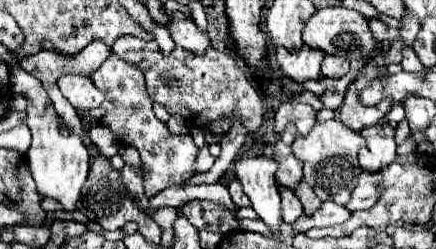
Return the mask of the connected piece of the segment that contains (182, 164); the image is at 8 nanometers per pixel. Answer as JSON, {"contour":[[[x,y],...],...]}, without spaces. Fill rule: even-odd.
{"contour":[[[114,52],[108,56],[108,60],[92,74],[92,82],[98,90],[104,92],[104,102],[102,106],[88,110],[88,114],[84,114],[80,120],[82,124],[90,122],[92,124],[100,124],[100,126],[108,126],[112,130],[112,134],[128,146],[134,146],[140,156],[142,156],[142,164],[144,164],[144,194],[148,198],[156,196],[158,192],[162,192],[168,186],[180,184],[182,180],[192,176],[192,162],[196,160],[198,148],[192,140],[192,136],[172,136],[166,128],[164,122],[160,122],[154,112],[152,112],[152,100],[146,92],[146,84],[144,84],[144,74],[142,70],[138,70],[138,66],[130,66],[128,62],[124,62],[122,58],[118,58]]]}

